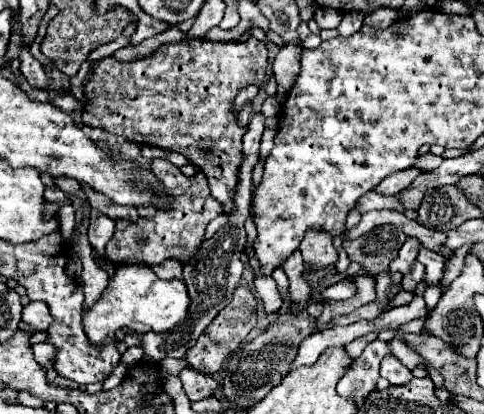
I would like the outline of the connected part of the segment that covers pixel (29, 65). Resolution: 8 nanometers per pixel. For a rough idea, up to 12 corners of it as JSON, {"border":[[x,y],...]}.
{"border":[[29,47],[21,49],[21,73],[33,88],[46,89],[50,81]]}

